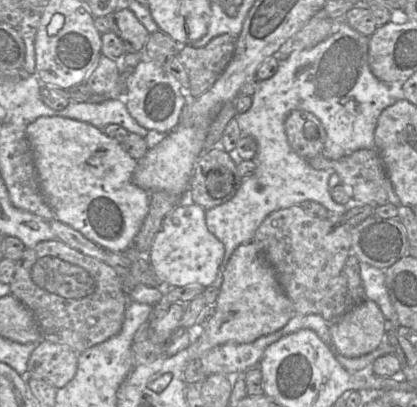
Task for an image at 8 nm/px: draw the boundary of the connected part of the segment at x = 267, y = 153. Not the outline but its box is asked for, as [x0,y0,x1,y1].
[205,20,396,271]

